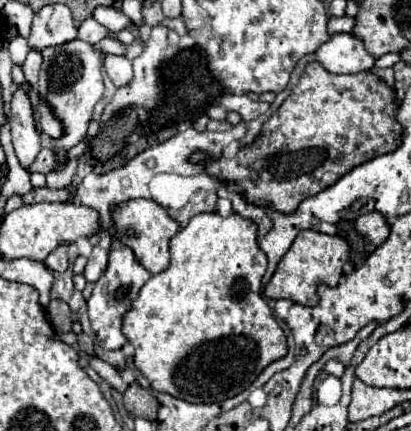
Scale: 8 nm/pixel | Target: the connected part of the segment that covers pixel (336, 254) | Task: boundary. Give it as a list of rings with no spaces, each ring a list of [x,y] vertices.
[[[301,231],[293,245],[289,247],[289,253],[285,253],[285,257],[279,261],[271,281],[265,285],[263,293],[269,299],[289,299],[293,303],[299,305],[307,305],[313,307],[319,301],[317,295],[317,287],[319,285],[329,285],[335,287],[343,275],[343,265],[349,259],[349,245],[345,243],[345,239],[341,237],[331,237],[319,231]]]

